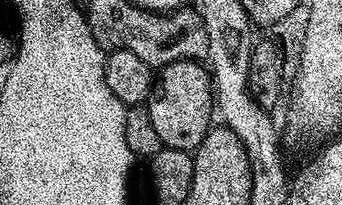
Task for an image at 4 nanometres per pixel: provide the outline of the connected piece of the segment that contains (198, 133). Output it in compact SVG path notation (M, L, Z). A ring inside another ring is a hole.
M179 59L159 68L146 106L150 113L150 121L154 121L154 130L158 132L158 137L164 147L173 147L189 153L195 152L196 146L206 137L210 124L213 122L211 119L212 113L214 115L214 96L209 68L195 59Z

